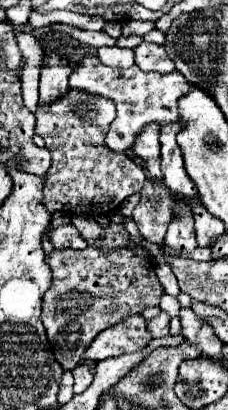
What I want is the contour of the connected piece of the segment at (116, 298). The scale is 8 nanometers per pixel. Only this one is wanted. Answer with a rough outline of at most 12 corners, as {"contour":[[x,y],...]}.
{"contour":[[126,248],[54,250],[42,322],[64,370],[164,294]]}

